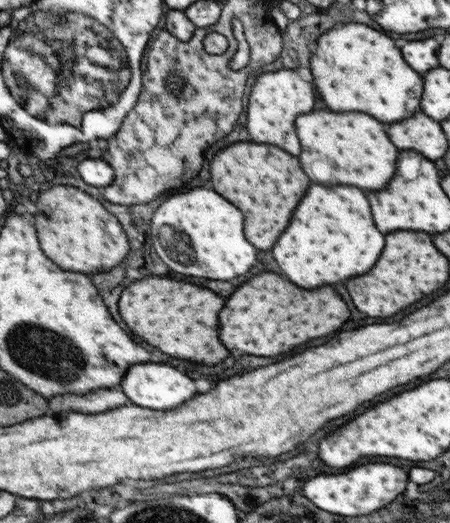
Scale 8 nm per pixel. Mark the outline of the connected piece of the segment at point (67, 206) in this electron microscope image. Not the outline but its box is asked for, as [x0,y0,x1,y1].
[35,185,129,273]

